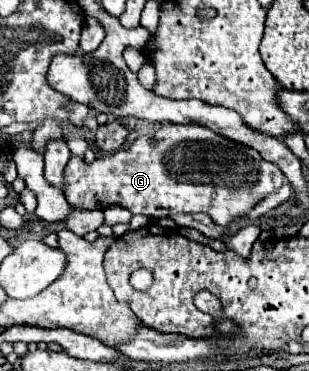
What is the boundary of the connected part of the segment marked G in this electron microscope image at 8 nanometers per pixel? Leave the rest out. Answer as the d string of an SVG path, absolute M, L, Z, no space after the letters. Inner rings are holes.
M166 124L152 136L136 138L132 144L128 144L128 150L124 148L114 154L96 156L90 164L84 164L84 158L80 156L72 156L64 170L64 196L74 208L104 210L118 204L128 208L132 214L144 214L154 220L178 212L206 212L218 226L228 226L234 218L246 216L252 206L266 198L266 194L280 190L282 184L284 176L278 166L262 160L262 156L258 156L258 152L254 152L252 148L234 144L232 140L210 132L208 128L198 128L198 124Z

